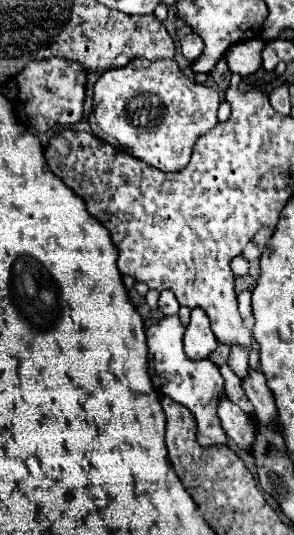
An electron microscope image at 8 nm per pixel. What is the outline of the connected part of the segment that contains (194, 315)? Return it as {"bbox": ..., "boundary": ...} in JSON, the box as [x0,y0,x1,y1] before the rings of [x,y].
{"bbox":[185,308,217,360],"boundary":[[[201,308],[191,310],[191,322],[185,330],[185,354],[191,360],[209,358],[209,354],[217,348],[217,340],[209,328],[209,318]]]}

